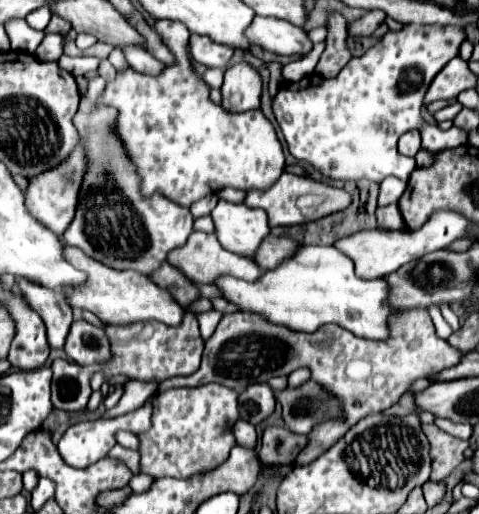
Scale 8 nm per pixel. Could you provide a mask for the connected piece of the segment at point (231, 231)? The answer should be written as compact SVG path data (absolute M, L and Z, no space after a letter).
M219 201L211 211L211 217L219 243L227 251L243 257L253 257L263 239L271 233L267 213L263 213L263 209L249 209L243 203L235 205Z

